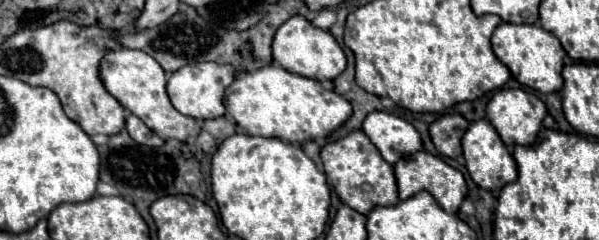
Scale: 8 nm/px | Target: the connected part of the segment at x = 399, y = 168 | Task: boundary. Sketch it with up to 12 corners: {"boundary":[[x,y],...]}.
{"boundary":[[419,150],[395,164],[399,198],[427,190],[447,214],[467,194],[463,174]]}

